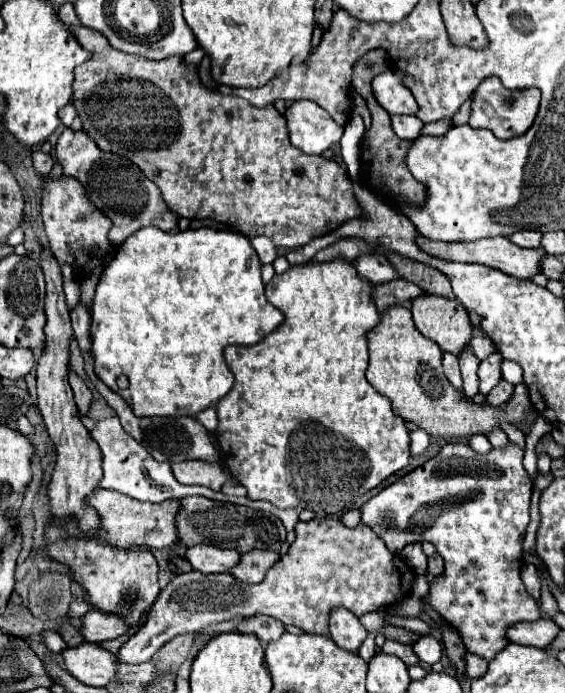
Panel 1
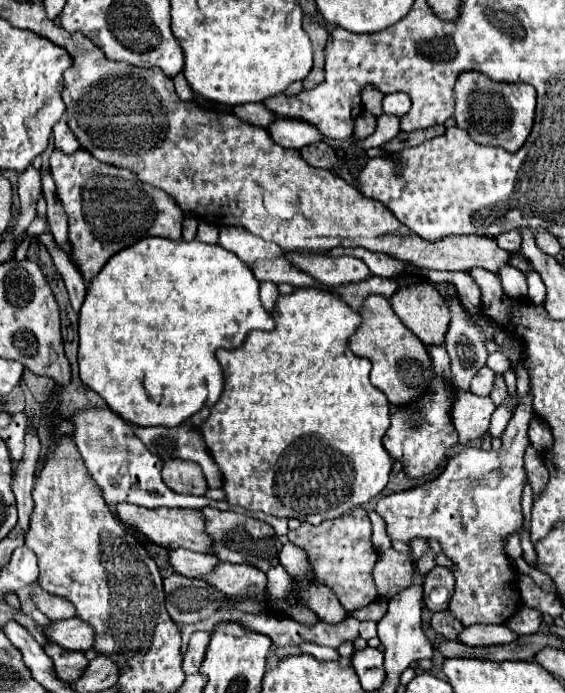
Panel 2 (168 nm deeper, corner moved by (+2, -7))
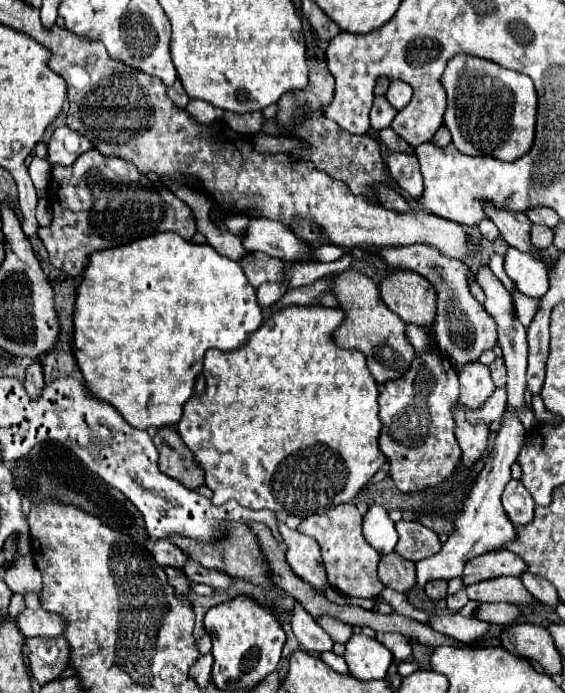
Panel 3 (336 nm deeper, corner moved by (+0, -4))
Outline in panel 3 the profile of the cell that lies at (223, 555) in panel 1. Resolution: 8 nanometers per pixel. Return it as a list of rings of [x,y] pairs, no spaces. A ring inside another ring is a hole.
[[[149,539],[147,543],[147,549],[151,551],[153,559],[163,565],[163,567],[175,567],[175,569],[181,569],[189,559],[187,559],[187,553],[183,553],[177,545],[173,545],[171,541],[167,539]]]

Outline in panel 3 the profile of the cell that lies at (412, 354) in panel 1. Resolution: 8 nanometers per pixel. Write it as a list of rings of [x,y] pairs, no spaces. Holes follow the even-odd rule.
[[[343,271],[333,283],[333,291],[339,297],[339,305],[345,311],[345,321],[333,333],[333,339],[343,349],[357,349],[367,357],[367,367],[379,385],[395,381],[411,369],[415,359],[415,349],[405,335],[405,323],[387,309],[379,297],[379,287],[363,273]]]

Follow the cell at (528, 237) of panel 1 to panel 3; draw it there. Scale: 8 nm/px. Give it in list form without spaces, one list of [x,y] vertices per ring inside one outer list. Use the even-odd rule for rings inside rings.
[[[485,219],[485,221],[479,223],[479,231],[481,231],[481,237],[485,237],[485,239],[489,239],[489,241],[495,241],[495,239],[501,237],[497,225],[491,225],[489,219]]]

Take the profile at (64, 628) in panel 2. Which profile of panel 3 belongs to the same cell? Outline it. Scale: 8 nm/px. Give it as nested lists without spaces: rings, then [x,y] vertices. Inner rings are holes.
[[[25,609],[17,619],[17,627],[25,637],[61,637],[63,635],[63,617],[45,609]]]

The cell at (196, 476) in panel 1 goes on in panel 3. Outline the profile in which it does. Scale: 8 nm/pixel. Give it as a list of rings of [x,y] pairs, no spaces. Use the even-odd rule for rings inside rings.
[[[159,429],[159,433],[153,437],[153,443],[159,451],[159,469],[165,475],[177,479],[187,489],[197,489],[205,485],[201,465],[197,465],[193,453],[185,447],[177,431]]]

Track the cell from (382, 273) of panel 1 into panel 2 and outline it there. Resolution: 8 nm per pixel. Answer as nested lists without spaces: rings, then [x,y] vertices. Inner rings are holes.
[[[283,252],[285,258],[299,268],[301,272],[307,272],[321,284],[347,284],[347,282],[361,282],[373,276],[363,260],[359,258],[331,258],[325,254],[315,252]]]

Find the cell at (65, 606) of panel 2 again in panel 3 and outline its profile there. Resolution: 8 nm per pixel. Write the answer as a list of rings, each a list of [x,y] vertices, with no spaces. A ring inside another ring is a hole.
[[[31,555],[23,557],[13,567],[9,567],[3,575],[3,581],[9,585],[9,589],[13,593],[21,593],[21,595],[35,593],[39,597],[41,589],[43,589],[41,571],[35,567],[35,561]]]

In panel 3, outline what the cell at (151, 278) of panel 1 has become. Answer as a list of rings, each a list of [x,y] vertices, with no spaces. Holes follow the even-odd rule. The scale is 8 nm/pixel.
[[[155,233],[155,235],[149,235],[149,237],[137,239],[133,243],[121,245],[121,247],[113,247],[113,249],[93,253],[89,257],[89,263],[87,263],[87,267],[83,271],[83,279],[81,279],[79,289],[77,289],[73,325],[75,325],[73,355],[77,359],[77,367],[81,369],[83,379],[87,383],[87,389],[91,391],[91,395],[111,403],[117,409],[117,413],[131,427],[135,427],[135,429],[157,427],[159,429],[159,427],[169,427],[169,425],[179,423],[179,419],[183,415],[183,405],[189,401],[189,397],[193,397],[195,379],[203,371],[205,351],[211,349],[211,347],[221,349],[221,351],[239,349],[247,341],[247,335],[257,331],[263,325],[263,309],[257,303],[257,289],[247,281],[247,277],[245,277],[245,273],[243,273],[243,269],[241,269],[241,265],[237,261],[231,261],[229,257],[223,257],[209,243],[197,245],[197,243],[191,243],[191,241],[183,239],[183,237],[179,237],[177,233]]]

